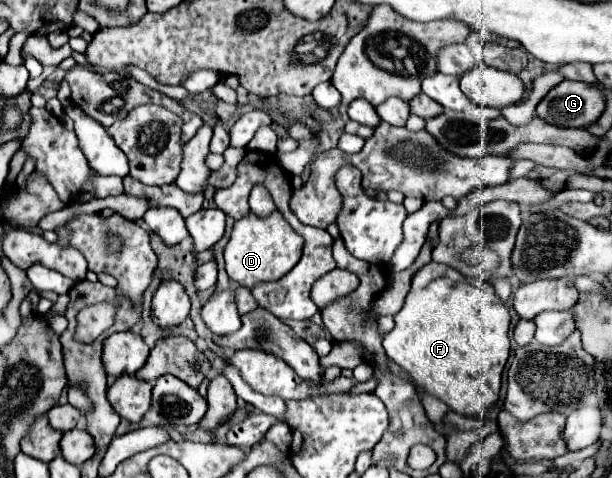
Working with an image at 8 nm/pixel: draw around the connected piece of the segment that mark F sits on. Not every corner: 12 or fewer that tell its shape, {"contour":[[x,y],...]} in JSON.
{"contour":[[430,262],[382,342],[454,412],[500,396],[510,314]]}

